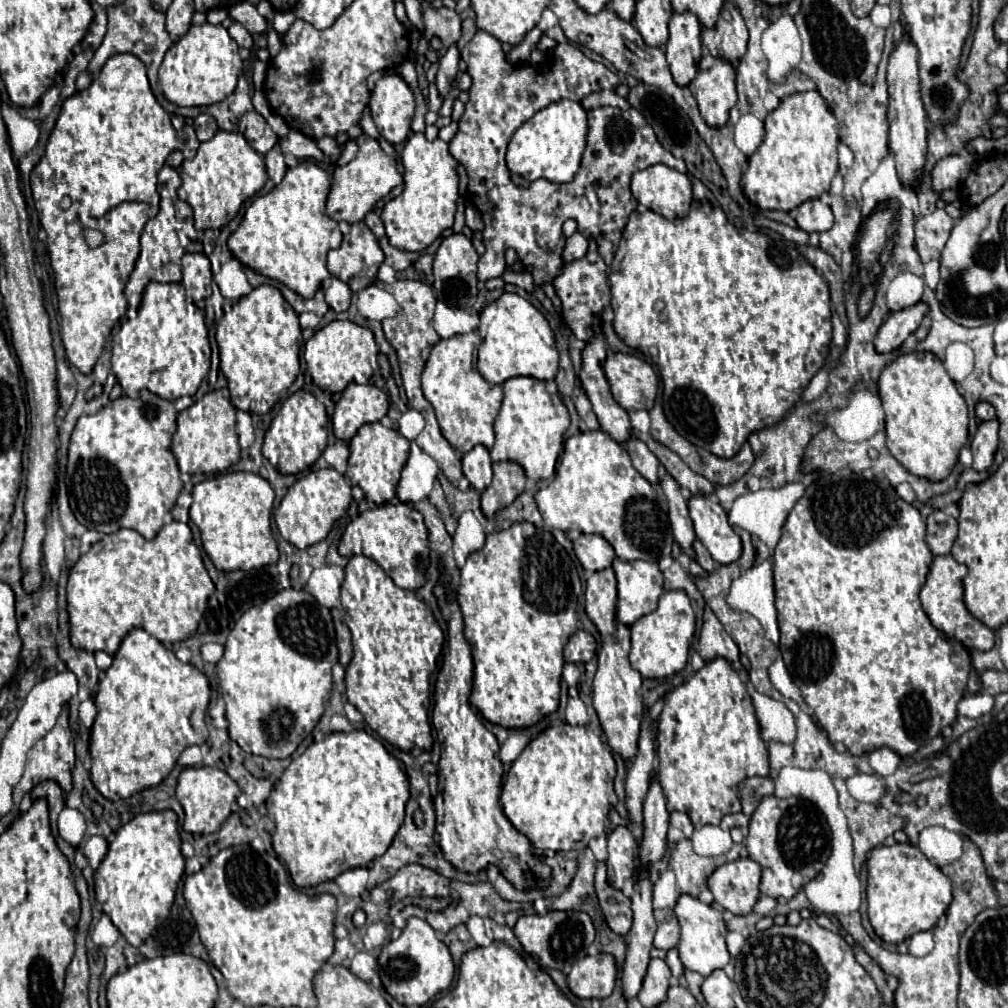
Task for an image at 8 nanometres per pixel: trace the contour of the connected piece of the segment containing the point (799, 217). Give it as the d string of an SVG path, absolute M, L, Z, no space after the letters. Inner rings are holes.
M810 199L806 203L802 203L796 213L794 213L794 219L798 223L798 227L806 233L822 233L822 231L828 231L834 223L834 217L832 217L832 209L828 205L824 205L820 199Z

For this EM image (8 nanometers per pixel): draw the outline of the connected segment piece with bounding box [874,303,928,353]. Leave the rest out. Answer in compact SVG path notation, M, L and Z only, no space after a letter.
M916 303L914 307L892 313L878 329L878 335L874 339L876 353L896 351L906 341L906 337L920 327L926 309L928 309L926 303Z

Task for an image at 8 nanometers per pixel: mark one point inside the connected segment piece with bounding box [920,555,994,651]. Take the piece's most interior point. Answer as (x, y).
(942, 596)

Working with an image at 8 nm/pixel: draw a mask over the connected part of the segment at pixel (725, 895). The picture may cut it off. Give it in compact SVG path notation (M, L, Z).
M738 859L718 867L708 879L714 901L732 915L752 913L760 895L760 865L752 859Z

